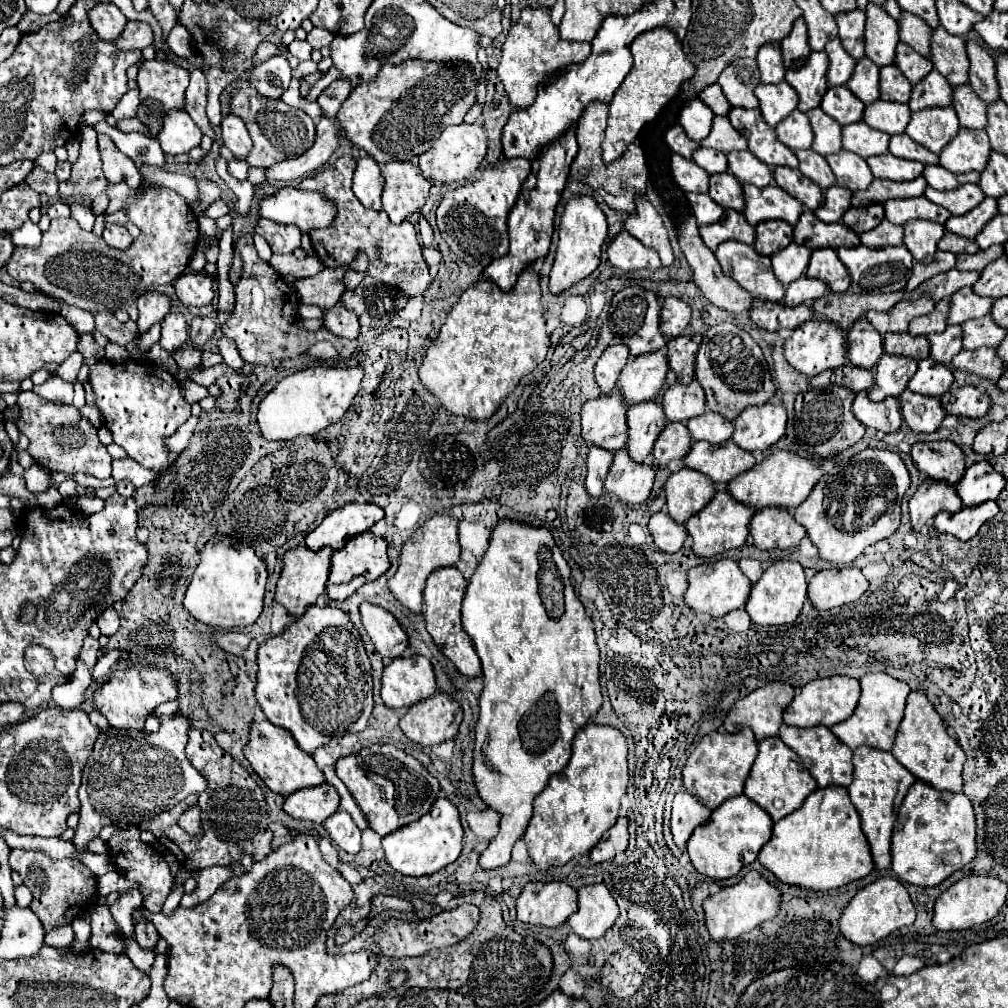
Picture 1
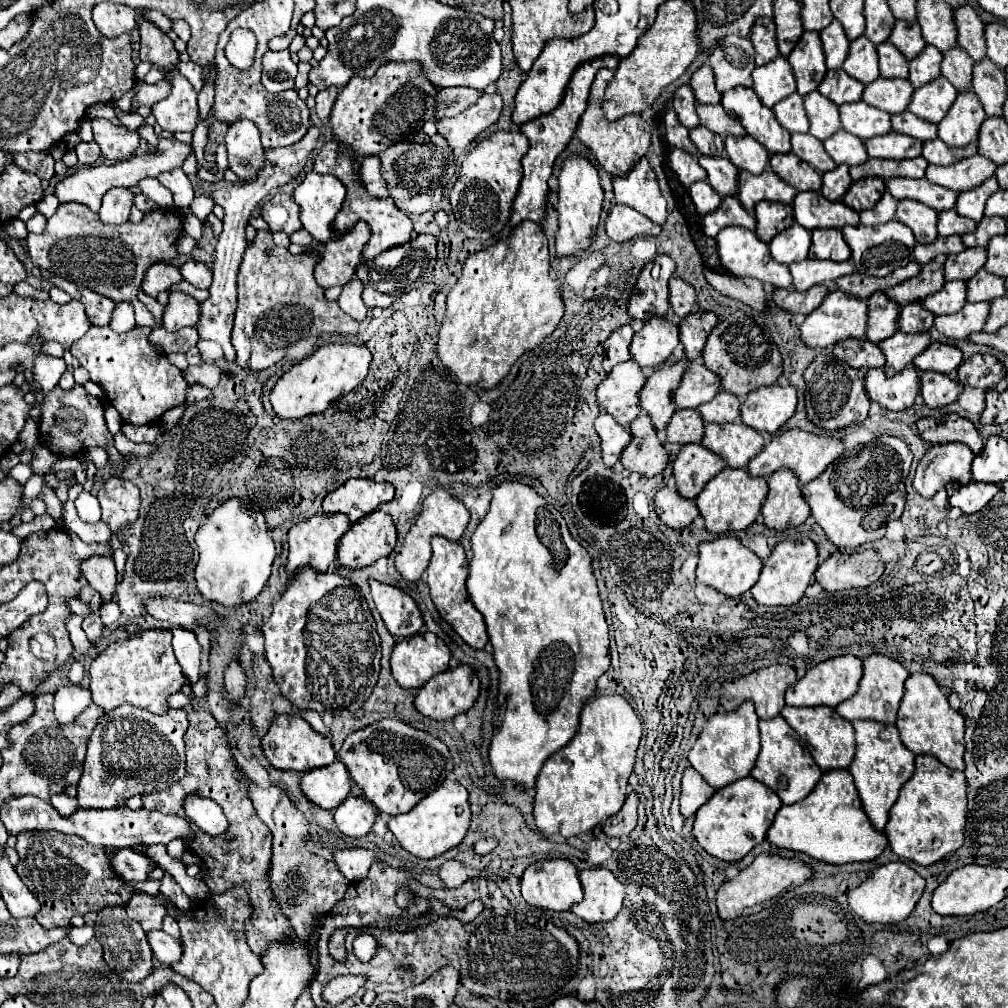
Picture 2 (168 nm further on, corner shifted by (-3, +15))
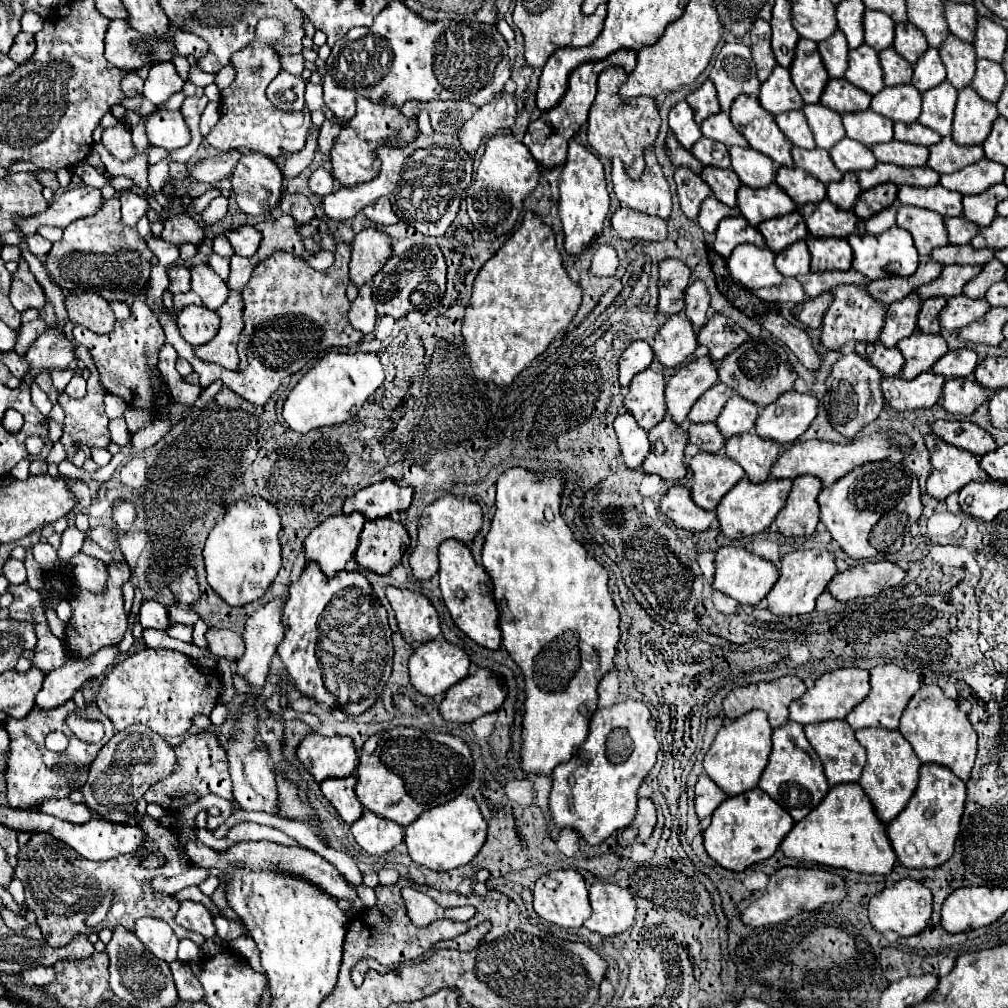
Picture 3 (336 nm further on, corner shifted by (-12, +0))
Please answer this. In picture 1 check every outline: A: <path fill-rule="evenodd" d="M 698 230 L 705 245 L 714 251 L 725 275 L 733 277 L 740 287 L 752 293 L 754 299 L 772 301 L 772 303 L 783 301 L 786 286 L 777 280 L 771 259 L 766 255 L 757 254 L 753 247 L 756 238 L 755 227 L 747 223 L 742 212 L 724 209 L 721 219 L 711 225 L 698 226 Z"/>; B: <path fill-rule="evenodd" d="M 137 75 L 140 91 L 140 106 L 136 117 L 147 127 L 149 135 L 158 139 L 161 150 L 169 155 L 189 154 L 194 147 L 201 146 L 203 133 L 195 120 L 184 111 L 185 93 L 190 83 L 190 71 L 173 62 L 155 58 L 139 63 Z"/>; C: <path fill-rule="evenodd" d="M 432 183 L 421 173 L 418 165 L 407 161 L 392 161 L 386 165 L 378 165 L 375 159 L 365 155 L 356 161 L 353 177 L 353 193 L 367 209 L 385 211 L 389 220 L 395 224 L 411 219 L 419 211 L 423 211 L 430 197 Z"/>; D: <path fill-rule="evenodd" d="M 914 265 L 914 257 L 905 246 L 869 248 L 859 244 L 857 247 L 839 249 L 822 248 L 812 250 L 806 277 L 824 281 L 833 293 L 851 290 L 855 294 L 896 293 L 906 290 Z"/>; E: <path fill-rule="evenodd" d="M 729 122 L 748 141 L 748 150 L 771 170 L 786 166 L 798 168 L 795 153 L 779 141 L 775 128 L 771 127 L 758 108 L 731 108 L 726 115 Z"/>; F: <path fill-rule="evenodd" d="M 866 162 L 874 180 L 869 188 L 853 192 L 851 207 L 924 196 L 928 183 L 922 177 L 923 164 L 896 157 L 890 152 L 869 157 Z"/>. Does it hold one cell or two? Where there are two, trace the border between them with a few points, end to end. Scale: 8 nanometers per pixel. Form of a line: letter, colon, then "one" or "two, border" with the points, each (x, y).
A: two, border (752, 245), (735, 239), (729, 239), (722, 242), (714, 252)
B: two, border (183, 110), (172, 110), (162, 121), (161, 129), (156, 137)
C: two, border (380, 166), (381, 176), (385, 181), (381, 193), (382, 209)
D: two, border (836, 250), (836, 255), (849, 275), (850, 289)
E: one
F: two, border (921, 176), (900, 181), (884, 178), (874, 179)

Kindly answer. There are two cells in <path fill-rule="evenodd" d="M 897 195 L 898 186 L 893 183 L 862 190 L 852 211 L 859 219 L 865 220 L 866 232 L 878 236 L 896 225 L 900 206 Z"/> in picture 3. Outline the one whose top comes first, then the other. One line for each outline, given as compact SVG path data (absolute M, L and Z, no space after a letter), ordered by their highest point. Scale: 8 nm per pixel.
M893 183L881 184L868 191L862 190L853 206L853 214L867 221L873 218L873 215L878 215L880 211L893 206L897 201L897 195L898 186L893 186Z
M896 201L893 206L880 211L878 215L873 215L873 218L867 219L865 221L866 232L869 232L873 236L878 236L895 226L899 206L899 202Z

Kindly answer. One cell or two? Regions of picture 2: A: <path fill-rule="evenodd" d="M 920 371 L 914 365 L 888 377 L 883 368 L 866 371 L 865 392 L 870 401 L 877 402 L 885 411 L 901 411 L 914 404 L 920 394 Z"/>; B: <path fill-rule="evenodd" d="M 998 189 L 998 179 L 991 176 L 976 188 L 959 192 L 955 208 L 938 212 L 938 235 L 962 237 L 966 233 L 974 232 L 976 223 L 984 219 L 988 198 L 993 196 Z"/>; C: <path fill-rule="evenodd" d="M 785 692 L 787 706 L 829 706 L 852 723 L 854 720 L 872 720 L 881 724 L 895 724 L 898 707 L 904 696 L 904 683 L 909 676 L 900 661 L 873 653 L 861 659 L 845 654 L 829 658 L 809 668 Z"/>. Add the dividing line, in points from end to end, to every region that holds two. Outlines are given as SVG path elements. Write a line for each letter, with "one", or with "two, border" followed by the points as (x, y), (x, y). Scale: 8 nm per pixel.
A: one
B: two, border (955, 208), (960, 215), (964, 215), (977, 222)
C: two, border (863, 659), (862, 675), (857, 689), (835, 708)

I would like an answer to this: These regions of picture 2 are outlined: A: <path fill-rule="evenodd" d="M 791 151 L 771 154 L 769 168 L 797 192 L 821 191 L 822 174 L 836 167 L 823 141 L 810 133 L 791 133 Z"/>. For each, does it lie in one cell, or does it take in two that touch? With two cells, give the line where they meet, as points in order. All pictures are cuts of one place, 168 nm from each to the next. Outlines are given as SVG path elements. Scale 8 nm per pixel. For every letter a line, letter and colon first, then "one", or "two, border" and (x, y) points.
A: two, border (791, 152), (809, 163), (821, 175)

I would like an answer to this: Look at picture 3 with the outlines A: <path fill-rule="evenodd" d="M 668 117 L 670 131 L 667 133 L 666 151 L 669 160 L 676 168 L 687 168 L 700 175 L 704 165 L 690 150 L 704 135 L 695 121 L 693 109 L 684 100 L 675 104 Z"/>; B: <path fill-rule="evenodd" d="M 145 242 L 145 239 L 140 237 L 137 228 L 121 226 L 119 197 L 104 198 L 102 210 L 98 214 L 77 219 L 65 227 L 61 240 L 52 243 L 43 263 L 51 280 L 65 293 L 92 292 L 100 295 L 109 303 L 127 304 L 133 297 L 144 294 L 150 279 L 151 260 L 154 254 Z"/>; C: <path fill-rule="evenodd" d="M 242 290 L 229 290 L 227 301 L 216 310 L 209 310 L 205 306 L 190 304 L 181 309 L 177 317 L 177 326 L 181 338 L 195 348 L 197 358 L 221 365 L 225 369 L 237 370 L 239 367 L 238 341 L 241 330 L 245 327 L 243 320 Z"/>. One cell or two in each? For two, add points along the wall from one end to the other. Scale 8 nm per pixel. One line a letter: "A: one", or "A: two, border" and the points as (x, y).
A: two, border (670, 130), (678, 140), (689, 150)
B: one
C: two, border (216, 310), (216, 315), (219, 318), (218, 331), (208, 341), (193, 347)

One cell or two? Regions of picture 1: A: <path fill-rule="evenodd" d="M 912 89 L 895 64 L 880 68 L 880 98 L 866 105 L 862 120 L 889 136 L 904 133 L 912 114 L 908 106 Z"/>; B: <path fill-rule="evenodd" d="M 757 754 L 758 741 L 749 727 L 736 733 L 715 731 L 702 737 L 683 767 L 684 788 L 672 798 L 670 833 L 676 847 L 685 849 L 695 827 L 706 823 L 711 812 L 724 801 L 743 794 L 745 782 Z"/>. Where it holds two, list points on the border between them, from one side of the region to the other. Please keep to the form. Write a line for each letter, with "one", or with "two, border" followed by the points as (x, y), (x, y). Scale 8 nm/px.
A: two, border (879, 98), (893, 101), (907, 104)
B: two, border (683, 789), (687, 790), (711, 811)

